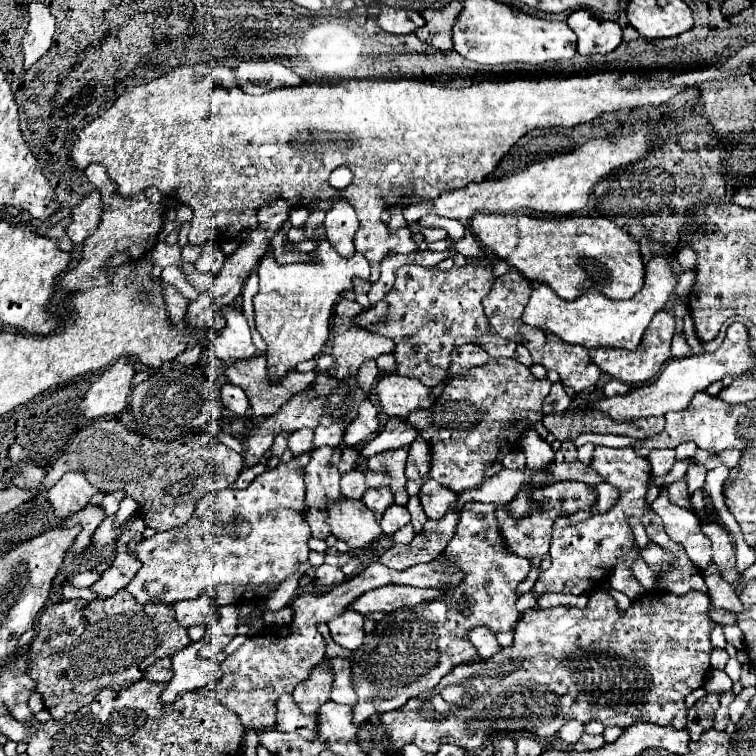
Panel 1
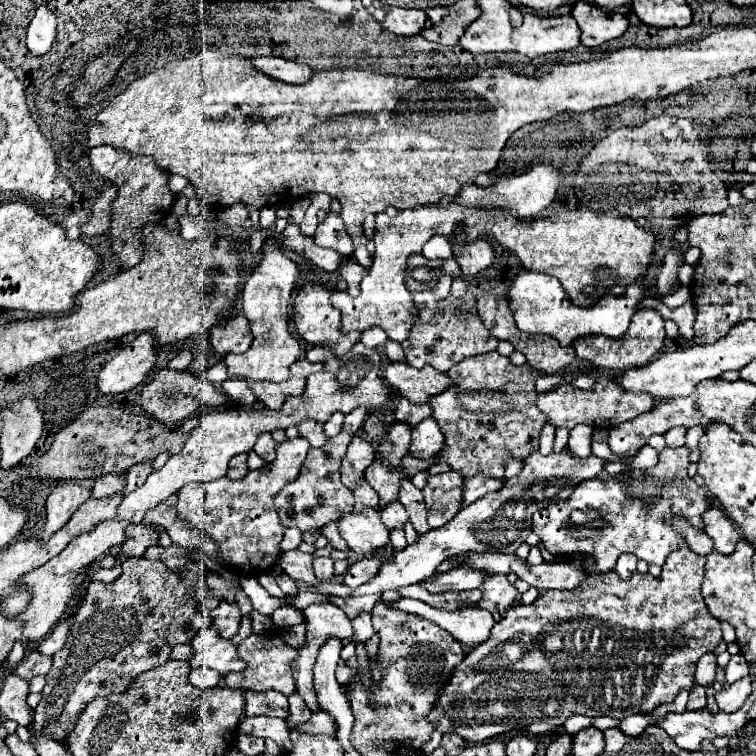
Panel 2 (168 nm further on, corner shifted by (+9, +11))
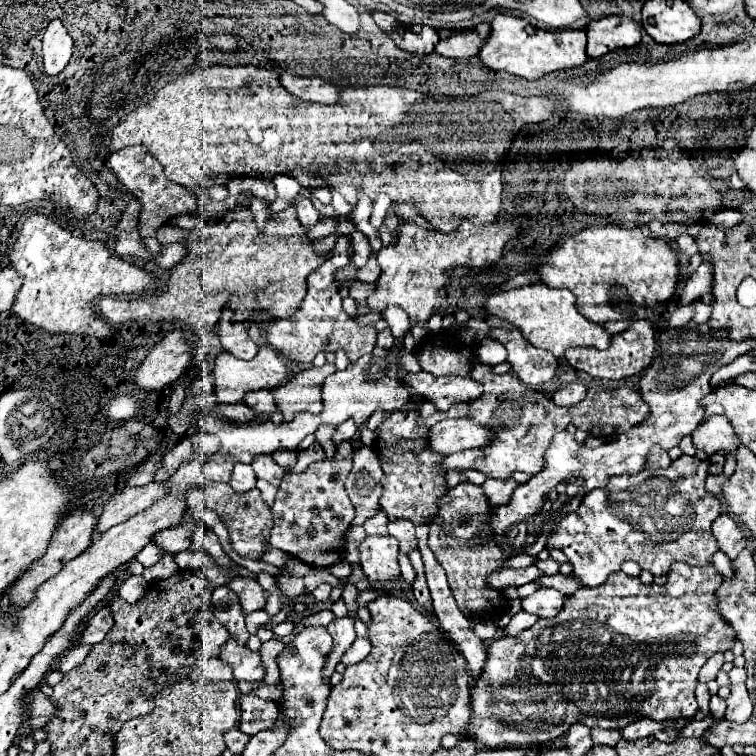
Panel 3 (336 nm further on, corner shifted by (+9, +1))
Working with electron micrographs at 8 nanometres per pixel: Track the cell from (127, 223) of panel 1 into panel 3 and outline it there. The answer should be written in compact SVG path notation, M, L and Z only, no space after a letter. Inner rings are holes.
M130 146L120 152L114 152L110 156L110 168L120 178L120 182L140 200L142 212L140 212L140 236L146 240L146 248L150 252L160 252L160 244L156 240L156 230L170 222L170 218L182 214L194 214L198 204L198 198L184 186L174 184L164 176L164 170L160 162L144 150L144 146Z

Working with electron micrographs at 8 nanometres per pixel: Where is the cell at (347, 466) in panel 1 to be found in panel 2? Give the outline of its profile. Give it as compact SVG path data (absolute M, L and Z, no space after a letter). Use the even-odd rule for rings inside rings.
M352 438L352 442L348 444L348 450L344 454L344 460L342 460L342 468L340 468L344 486L352 488L354 482L364 476L364 470L374 462L374 458L376 458L376 454L374 454L372 444L368 444L362 438Z

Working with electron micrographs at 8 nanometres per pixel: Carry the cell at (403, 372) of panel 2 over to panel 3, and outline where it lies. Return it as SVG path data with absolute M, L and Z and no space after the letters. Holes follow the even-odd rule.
M428 372L406 374L404 384L426 400L434 402L438 410L448 410L460 402L472 402L482 396L482 384L468 376L434 376Z

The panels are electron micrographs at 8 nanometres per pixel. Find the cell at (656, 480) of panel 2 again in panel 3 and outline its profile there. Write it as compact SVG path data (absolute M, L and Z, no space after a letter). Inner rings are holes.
M680 456L680 458L672 460L672 464L670 464L666 470L660 470L660 468L656 468L656 470L644 468L644 470L638 472L638 474L616 476L616 478L612 478L612 480L608 482L606 488L596 488L596 490L588 492L588 494L584 496L584 500L580 502L580 506L578 506L572 514L568 514L566 518L560 520L560 524L558 524L558 526L554 528L554 532L548 536L548 546L546 546L546 548L548 548L548 550L560 548L560 550L568 556L568 560L574 564L574 576L578 576L578 578L582 580L582 584L588 586L588 588L600 586L600 584L604 582L604 578L608 578L608 574L612 574L612 572L618 572L620 566L622 566L622 562L626 562L626 560L638 562L642 570L648 570L648 572L654 574L654 576L668 574L670 566L672 566L676 560L678 560L678 562L686 562L686 564L690 564L690 566L708 566L708 564L712 564L712 554L718 550L718 544L716 544L716 538L714 538L712 532L710 532L710 526L712 526L714 518L722 514L722 502L720 502L720 498L714 496L714 494L710 494L710 492L706 492L706 488L704 488L704 482L706 482L708 476L710 476L710 460L700 460L700 458L696 458L696 456Z

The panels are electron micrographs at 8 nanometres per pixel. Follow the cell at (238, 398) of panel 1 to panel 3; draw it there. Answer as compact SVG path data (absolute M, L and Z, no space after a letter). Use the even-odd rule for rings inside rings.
M260 390L260 392L252 392L244 398L244 402L258 414L270 414L276 412L276 402L270 390Z

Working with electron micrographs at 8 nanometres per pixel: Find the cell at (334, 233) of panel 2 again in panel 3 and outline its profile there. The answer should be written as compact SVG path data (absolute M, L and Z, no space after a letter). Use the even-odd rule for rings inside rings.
M338 236L334 254L318 266L310 276L308 276L308 294L298 308L298 312L292 318L286 320L276 320L266 326L266 338L268 342L280 350L286 358L294 362L312 362L318 352L336 352L344 350L350 354L350 362L358 360L364 354L370 354L372 348L376 346L376 336L378 330L374 326L360 326L360 324L350 324L350 316L342 308L342 298L338 296L338 282L334 274L348 266L350 256L348 256L348 244L350 240L346 236Z

